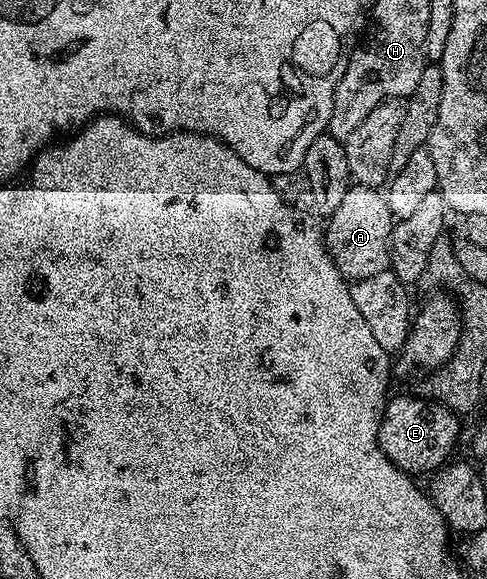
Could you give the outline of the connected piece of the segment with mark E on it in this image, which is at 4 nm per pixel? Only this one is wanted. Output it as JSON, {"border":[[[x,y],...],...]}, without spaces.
{"border":[[[398,394],[394,398],[393,395],[382,412],[382,423],[378,429],[378,443],[388,460],[392,460],[398,470],[411,476],[426,473],[429,475],[445,466],[458,442],[459,415],[442,402],[433,401],[426,396],[421,397]]]}

